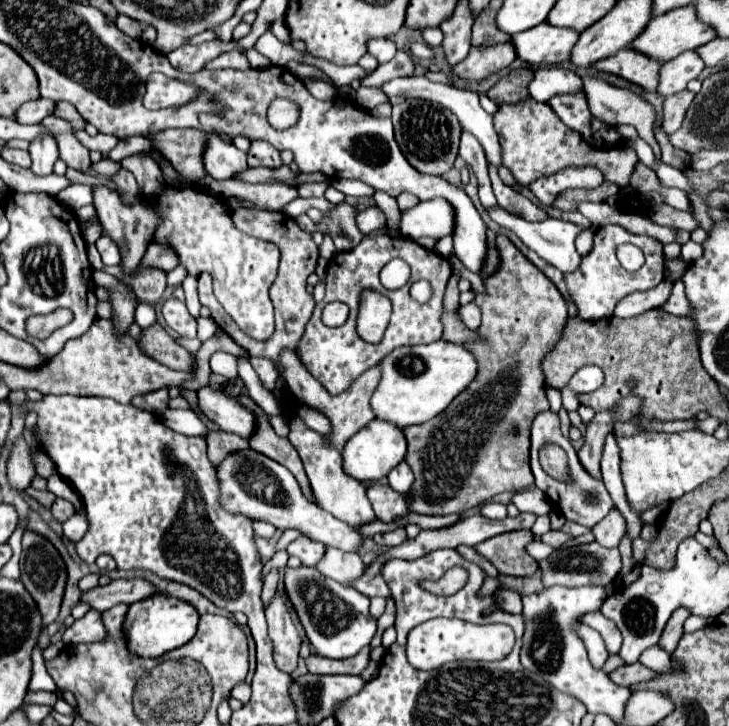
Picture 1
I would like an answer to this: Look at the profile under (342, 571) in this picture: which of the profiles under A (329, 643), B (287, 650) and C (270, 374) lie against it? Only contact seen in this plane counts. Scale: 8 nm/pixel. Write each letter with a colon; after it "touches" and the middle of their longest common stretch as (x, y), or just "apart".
A: touches (330, 578)
B: apart
C: apart

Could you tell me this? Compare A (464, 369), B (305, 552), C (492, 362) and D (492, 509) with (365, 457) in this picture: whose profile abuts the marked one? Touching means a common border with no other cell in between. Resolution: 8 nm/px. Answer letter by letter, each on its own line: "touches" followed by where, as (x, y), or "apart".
A: touches (389, 422)
B: apart
C: touches (403, 435)
D: apart

